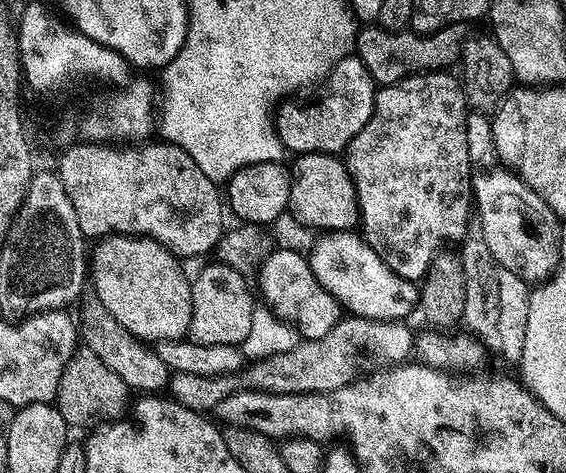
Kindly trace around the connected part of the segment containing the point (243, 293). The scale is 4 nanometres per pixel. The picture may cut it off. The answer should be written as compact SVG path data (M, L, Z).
M222 262L207 264L196 274L195 280L193 276L189 284L191 287L190 339L197 344L242 345L249 333L250 320L255 312L247 283L242 274Z

